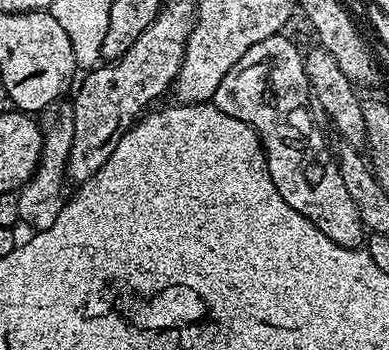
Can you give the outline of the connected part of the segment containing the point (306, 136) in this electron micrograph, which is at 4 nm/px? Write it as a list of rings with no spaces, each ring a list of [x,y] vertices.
[[[288,34],[272,35],[263,41],[259,41],[255,45],[251,45],[251,49],[247,49],[247,53],[243,53],[243,57],[239,57],[239,61],[235,61],[235,65],[227,73],[227,77],[223,77],[223,81],[219,81],[219,89],[215,89],[212,97],[212,104],[218,107],[223,113],[227,113],[231,117],[241,120],[243,123],[249,124],[257,130],[257,135],[261,138],[261,145],[265,148],[265,160],[269,166],[271,173],[271,181],[275,181],[275,189],[279,189],[279,197],[283,201],[287,201],[287,205],[291,205],[291,209],[295,209],[299,213],[303,213],[303,217],[307,217],[318,227],[319,230],[327,237],[331,237],[331,241],[335,241],[344,247],[357,247],[360,244],[363,228],[361,226],[361,218],[359,217],[359,209],[355,205],[355,201],[351,201],[350,195],[347,194],[347,189],[343,186],[343,177],[339,177],[339,169],[336,162],[331,161],[331,151],[325,148],[325,139],[321,136],[321,131],[317,128],[317,123],[313,120],[313,115],[305,106],[310,106],[311,92],[309,82],[307,81],[307,73],[305,72],[305,60],[303,58],[302,48],[297,48],[291,40],[288,39]]]

